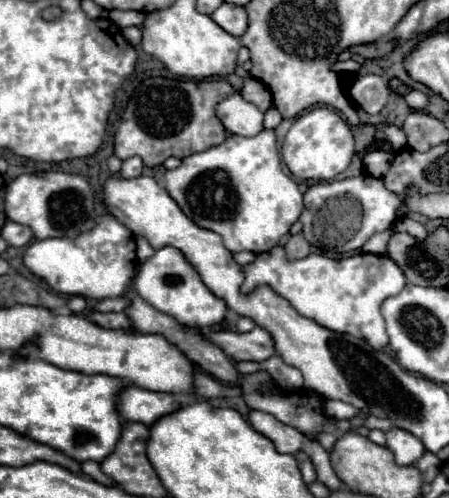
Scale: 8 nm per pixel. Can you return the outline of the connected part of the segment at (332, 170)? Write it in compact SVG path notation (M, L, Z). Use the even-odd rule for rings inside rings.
M314 109L304 113L294 121L290 131L286 133L284 147L282 147L282 159L298 179L316 179L316 181L328 181L334 179L338 173L342 173L354 155L354 139L348 129L348 125L330 109Z

